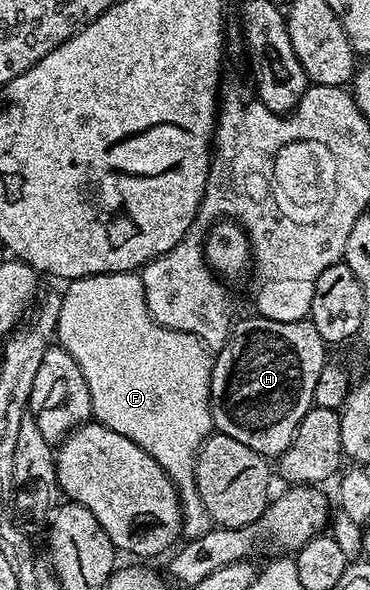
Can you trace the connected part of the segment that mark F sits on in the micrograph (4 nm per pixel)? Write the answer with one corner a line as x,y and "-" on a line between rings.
137,272
84,276
68,281
66,288
69,289
64,290
61,297
55,340
79,362
83,378
87,378
96,423
115,430
115,434
123,434
123,438
131,438
135,446
147,450
147,454
169,473
181,499
181,536
194,540
207,534
214,523
211,514
207,514
207,506
203,506
203,498
199,498
195,466
203,442
214,431
209,405
214,361
210,349
195,334
164,328
151,318
143,282

